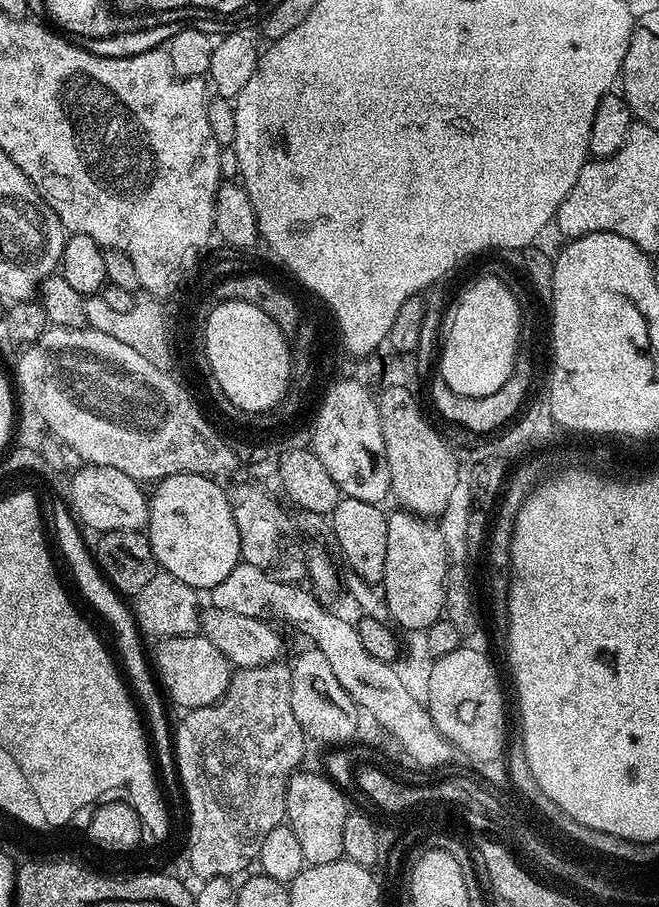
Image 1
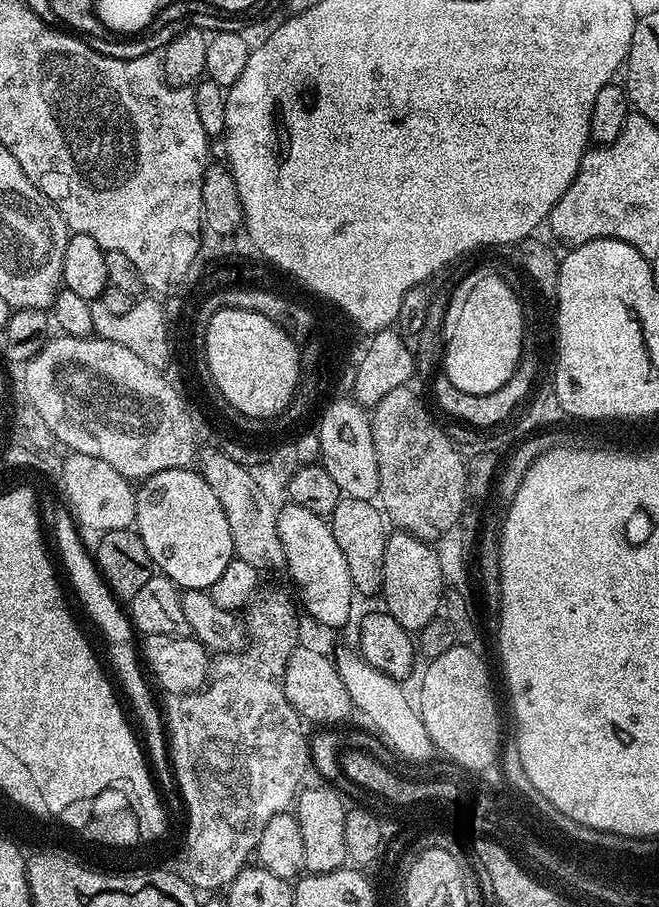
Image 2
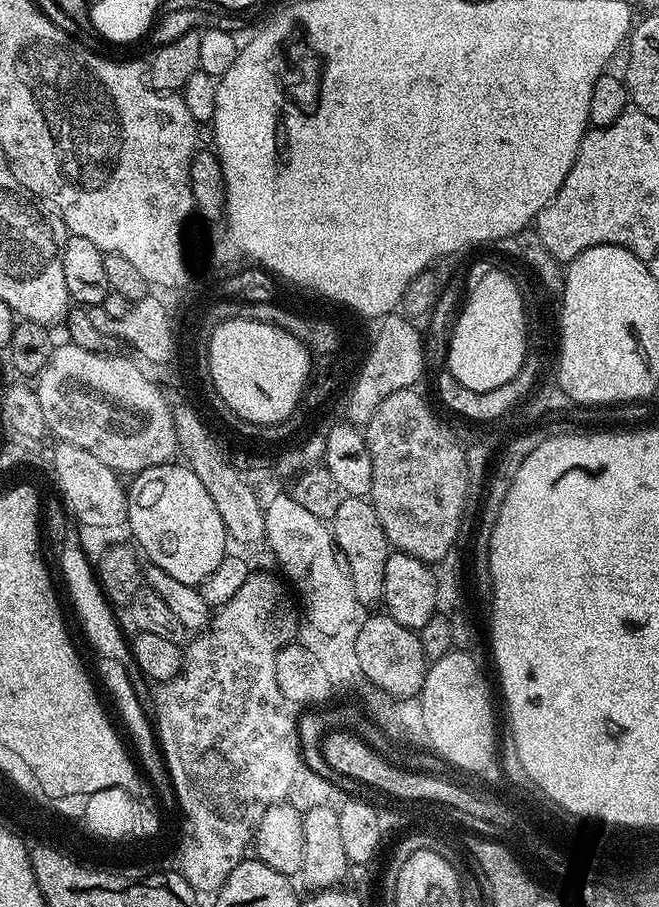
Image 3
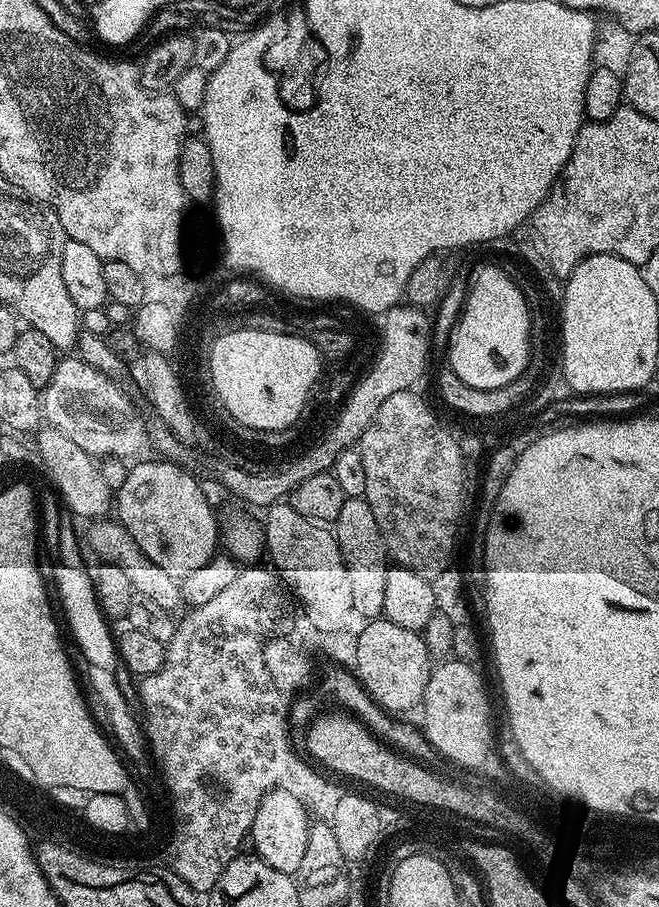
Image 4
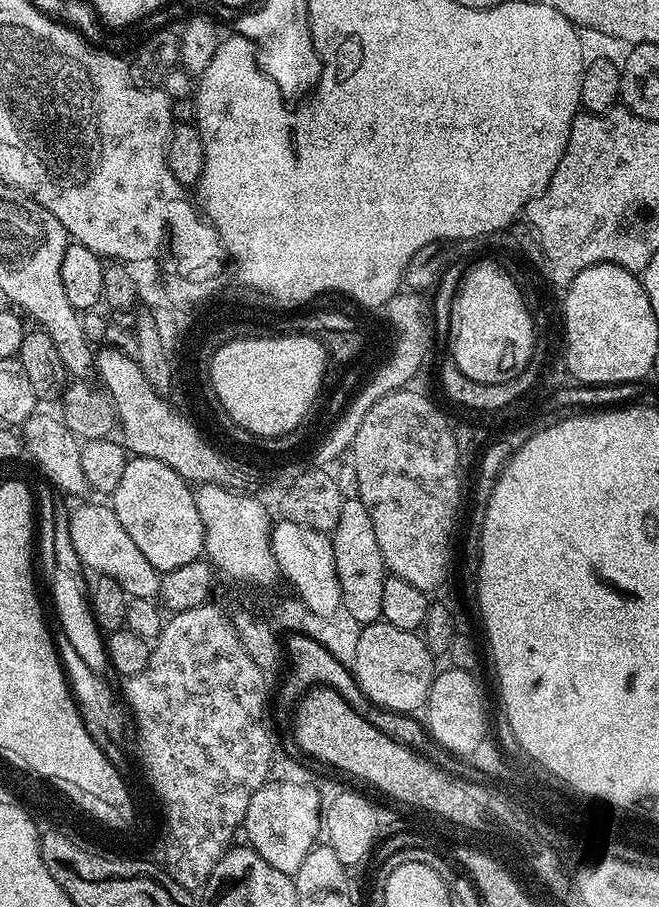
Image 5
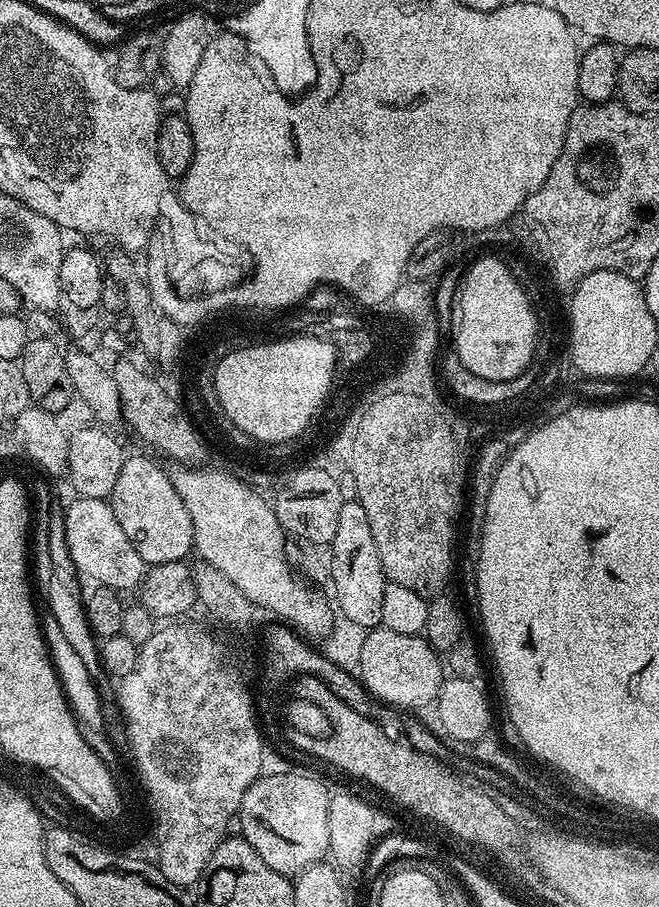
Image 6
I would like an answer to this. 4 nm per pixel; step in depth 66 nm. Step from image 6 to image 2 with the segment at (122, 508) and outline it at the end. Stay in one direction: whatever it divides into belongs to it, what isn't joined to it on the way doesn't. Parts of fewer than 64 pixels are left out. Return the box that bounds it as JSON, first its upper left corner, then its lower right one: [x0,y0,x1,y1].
[134,470,234,590]

